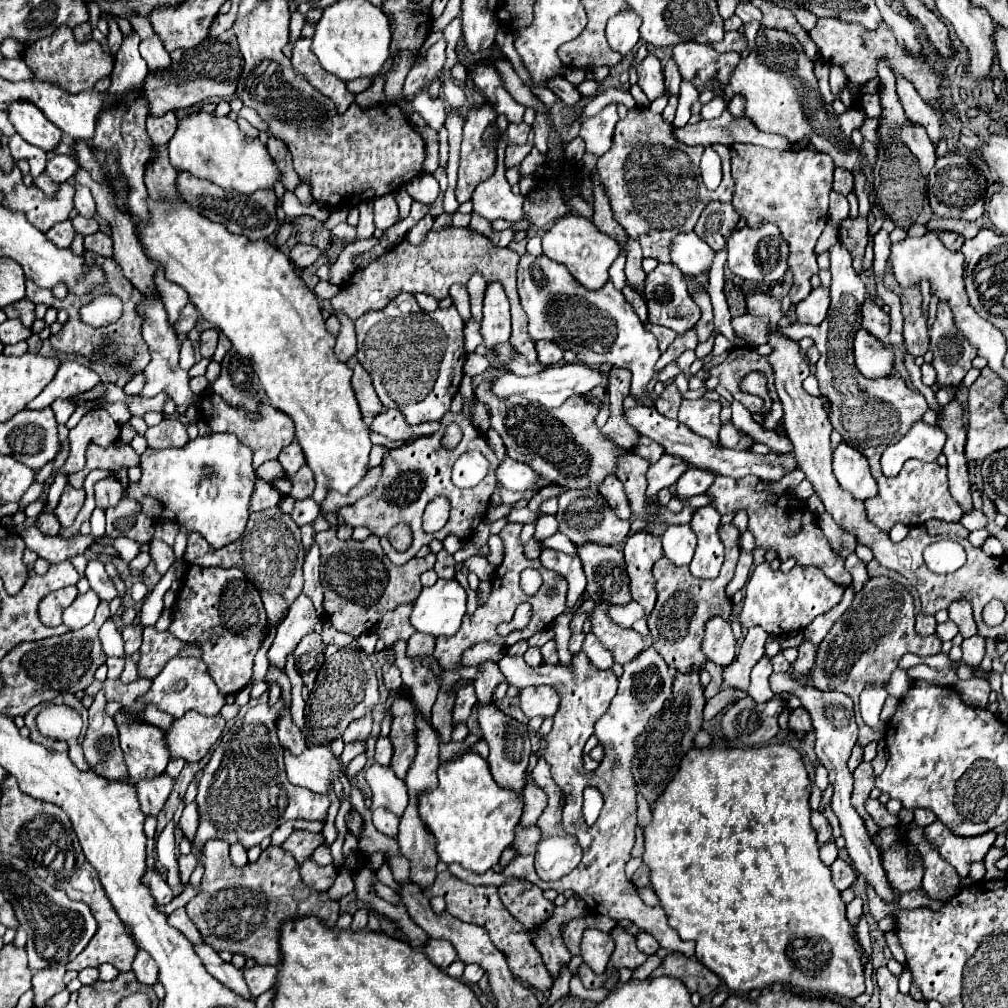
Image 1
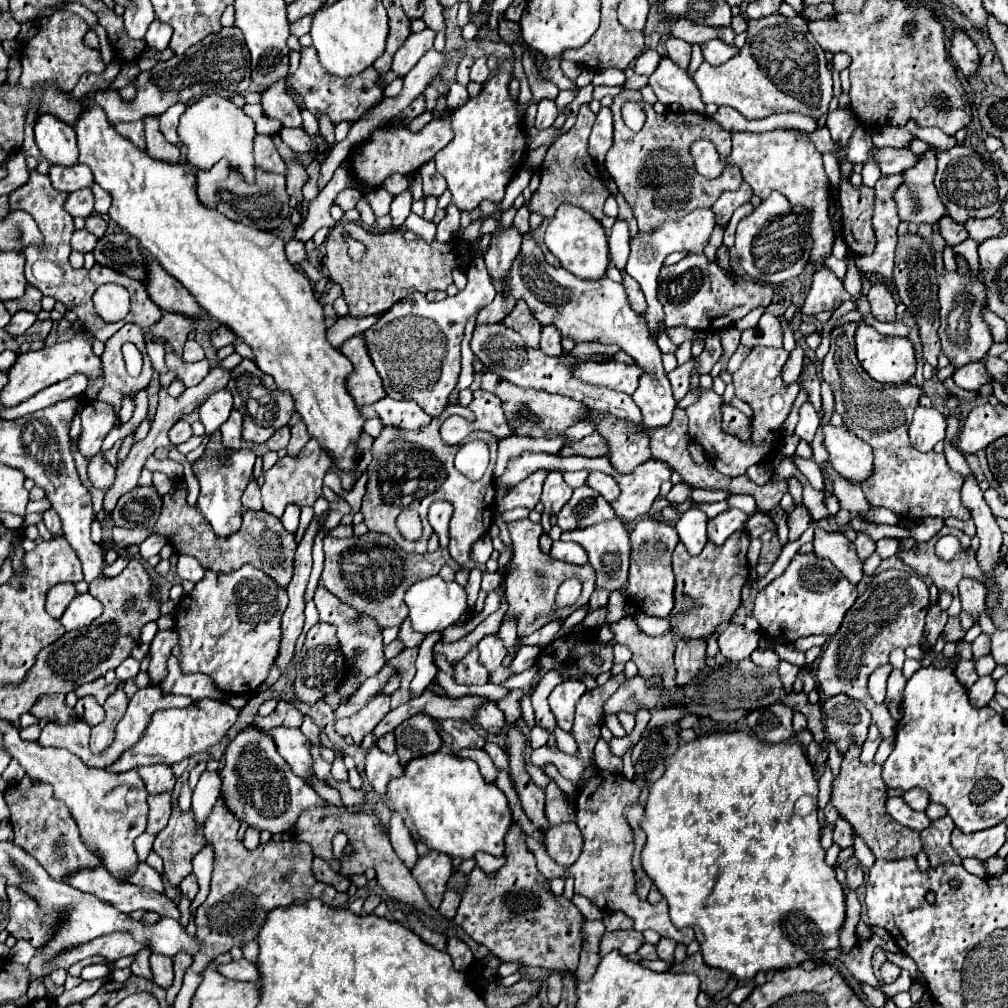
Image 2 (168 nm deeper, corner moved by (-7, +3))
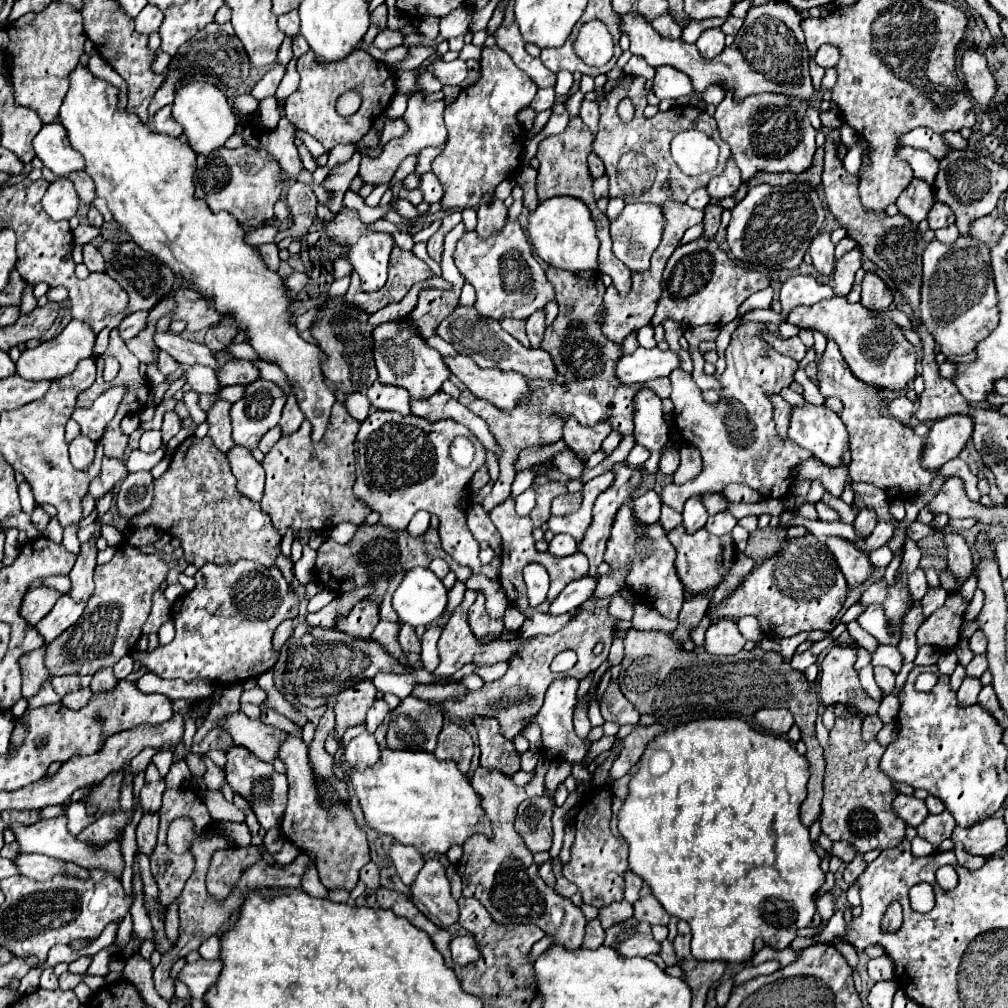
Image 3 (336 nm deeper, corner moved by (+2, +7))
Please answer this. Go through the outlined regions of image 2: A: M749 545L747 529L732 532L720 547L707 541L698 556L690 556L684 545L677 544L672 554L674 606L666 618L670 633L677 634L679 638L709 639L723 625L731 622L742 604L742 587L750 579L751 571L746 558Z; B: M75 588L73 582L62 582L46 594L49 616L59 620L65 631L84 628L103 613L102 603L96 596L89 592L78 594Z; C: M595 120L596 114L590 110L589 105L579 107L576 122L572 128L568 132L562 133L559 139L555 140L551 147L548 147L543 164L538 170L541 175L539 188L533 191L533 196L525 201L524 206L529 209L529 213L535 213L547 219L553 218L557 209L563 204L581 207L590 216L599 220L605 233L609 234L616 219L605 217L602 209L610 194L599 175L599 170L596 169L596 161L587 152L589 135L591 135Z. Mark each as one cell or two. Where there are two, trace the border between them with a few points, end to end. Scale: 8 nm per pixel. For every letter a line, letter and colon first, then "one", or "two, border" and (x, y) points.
A: one
B: two, border (78, 595), (68, 604), (59, 620)
C: one

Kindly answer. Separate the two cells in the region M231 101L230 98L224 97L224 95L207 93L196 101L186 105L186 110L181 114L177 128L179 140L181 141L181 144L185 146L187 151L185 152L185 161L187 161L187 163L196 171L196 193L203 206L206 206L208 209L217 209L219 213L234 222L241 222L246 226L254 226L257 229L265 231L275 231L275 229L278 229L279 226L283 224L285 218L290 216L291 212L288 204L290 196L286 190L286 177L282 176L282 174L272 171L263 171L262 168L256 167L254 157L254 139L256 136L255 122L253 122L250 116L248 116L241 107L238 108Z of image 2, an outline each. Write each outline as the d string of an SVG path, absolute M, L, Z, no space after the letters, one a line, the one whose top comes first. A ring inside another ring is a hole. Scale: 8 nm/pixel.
M207 93L196 101L186 105L186 110L181 114L177 132L181 144L185 146L185 161L194 169L209 170L219 161L228 162L228 167L244 176L249 185L254 184L256 165L254 157L254 139L256 136L255 122L243 111L235 106L232 100L217 93Z
M219 161L209 170L195 171L196 193L201 204L208 209L217 209L229 220L265 231L275 231L283 224L285 218L290 216L288 204L290 196L286 190L286 177L282 174L263 171L262 168L256 167L254 184L249 185L244 176L228 167L226 161Z

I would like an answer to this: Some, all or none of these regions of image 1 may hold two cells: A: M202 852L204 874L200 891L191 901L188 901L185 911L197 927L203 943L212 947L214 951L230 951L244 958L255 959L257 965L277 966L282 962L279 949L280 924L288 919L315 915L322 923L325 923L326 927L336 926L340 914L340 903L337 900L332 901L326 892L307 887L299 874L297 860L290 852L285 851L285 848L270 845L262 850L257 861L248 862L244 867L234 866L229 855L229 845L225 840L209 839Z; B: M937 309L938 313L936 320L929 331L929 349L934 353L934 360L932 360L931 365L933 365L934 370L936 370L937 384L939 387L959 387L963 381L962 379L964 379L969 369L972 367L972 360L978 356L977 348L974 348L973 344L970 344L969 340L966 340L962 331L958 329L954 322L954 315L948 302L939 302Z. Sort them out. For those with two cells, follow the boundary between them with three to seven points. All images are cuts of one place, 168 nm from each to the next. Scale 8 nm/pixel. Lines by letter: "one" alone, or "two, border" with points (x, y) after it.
A: one
B: one

